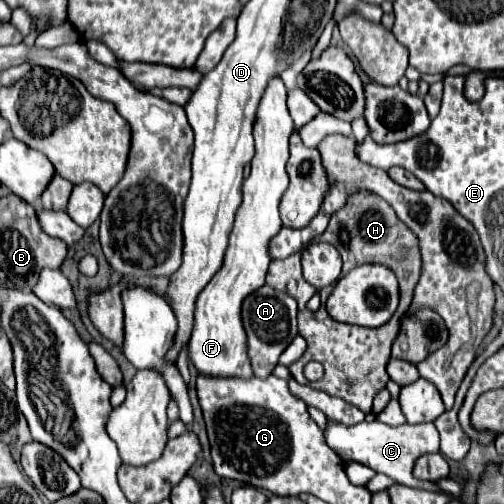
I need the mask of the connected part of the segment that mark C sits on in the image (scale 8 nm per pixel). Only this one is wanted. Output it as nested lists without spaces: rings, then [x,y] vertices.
[[[327,419],[327,427],[323,431],[325,443],[343,459],[343,461],[357,461],[371,467],[377,473],[385,473],[397,483],[407,487],[427,489],[439,493],[437,484],[432,481],[421,481],[411,475],[413,463],[423,453],[439,453],[439,433],[433,423],[419,423],[419,425],[399,425],[389,427],[381,421],[361,421],[357,425],[343,425],[337,421]]]

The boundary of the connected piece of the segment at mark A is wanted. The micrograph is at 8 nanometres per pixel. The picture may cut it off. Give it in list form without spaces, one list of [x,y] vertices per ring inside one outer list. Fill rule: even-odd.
[[[263,285],[243,299],[241,319],[247,333],[247,355],[251,361],[251,369],[255,375],[267,377],[277,365],[279,355],[297,337],[297,301],[283,291]]]

